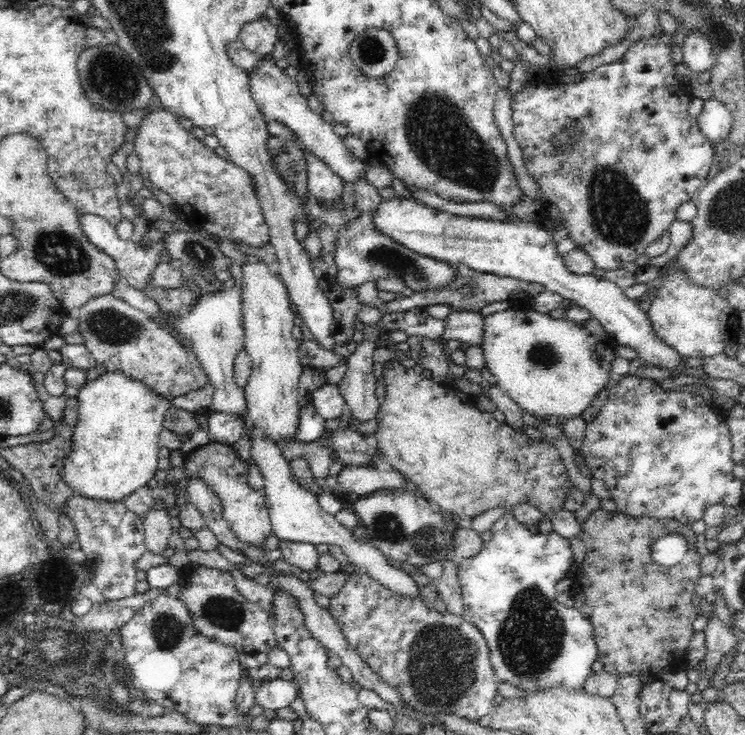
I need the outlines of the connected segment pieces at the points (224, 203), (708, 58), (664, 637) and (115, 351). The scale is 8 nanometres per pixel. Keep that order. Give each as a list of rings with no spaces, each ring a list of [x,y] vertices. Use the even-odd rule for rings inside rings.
[[[162,107],[150,111],[140,122],[138,134],[136,134],[136,150],[140,156],[139,174],[151,182],[154,188],[166,192],[182,213],[190,225],[205,228],[208,232],[216,234],[222,240],[228,242],[244,242],[252,248],[262,248],[270,242],[268,225],[265,224],[264,213],[260,210],[260,201],[256,198],[256,189],[253,188],[252,177],[244,169],[240,169],[228,159],[221,158],[214,149],[204,144],[190,131],[184,129],[178,116]]]
[[[690,31],[683,41],[683,62],[692,72],[709,76],[714,67],[715,54],[712,50],[712,41],[708,35],[700,31]]]
[[[599,508],[591,512],[588,519],[582,524],[580,536],[585,542],[588,551],[586,552],[586,560],[584,560],[584,564],[582,564],[582,572],[578,574],[578,580],[574,580],[574,586],[572,586],[571,595],[574,599],[573,607],[580,610],[584,616],[587,616],[590,618],[590,621],[592,621],[594,636],[597,640],[597,659],[604,663],[604,670],[614,676],[622,677],[628,674],[634,674],[634,672],[660,672],[661,670],[666,670],[666,668],[668,670],[684,669],[684,664],[686,664],[686,657],[684,656],[686,656],[686,650],[688,650],[688,642],[690,642],[690,638],[692,638],[692,634],[694,633],[692,622],[699,617],[698,613],[696,613],[696,607],[692,605],[692,598],[694,598],[694,594],[696,594],[698,579],[703,575],[700,570],[701,558],[698,557],[693,549],[698,535],[690,529],[689,524],[681,523],[680,521],[673,520],[673,518],[633,517],[627,513],[609,512],[606,511],[606,509]],[[670,533],[680,533],[684,535],[691,548],[687,551],[687,554],[684,554],[684,557],[676,566],[662,566],[661,564],[656,564],[652,561],[652,543],[661,536]]]
[[[112,294],[101,295],[90,299],[74,313],[78,318],[77,333],[82,335],[83,346],[103,370],[109,373],[120,371],[132,377],[132,380],[148,386],[152,392],[170,400],[209,384],[208,375],[191,348],[183,346],[181,340],[169,328],[161,328],[148,314],[130,306],[123,299],[114,298]]]

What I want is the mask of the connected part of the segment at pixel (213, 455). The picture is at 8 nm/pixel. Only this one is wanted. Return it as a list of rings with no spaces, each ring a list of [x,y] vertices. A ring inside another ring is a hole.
[[[208,443],[204,447],[198,447],[185,456],[186,477],[200,477],[212,487],[216,497],[220,497],[221,516],[228,521],[230,530],[236,538],[248,544],[264,550],[264,542],[272,532],[272,525],[266,499],[262,489],[254,489],[248,483],[249,470],[247,461],[243,461],[233,446],[225,446],[222,443]]]

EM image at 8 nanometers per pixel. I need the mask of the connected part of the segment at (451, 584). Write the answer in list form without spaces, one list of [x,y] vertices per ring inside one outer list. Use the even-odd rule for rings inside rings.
[[[458,560],[442,561],[443,573],[436,585],[440,601],[445,604],[448,612],[463,616],[464,603],[461,600],[461,584],[458,576]]]

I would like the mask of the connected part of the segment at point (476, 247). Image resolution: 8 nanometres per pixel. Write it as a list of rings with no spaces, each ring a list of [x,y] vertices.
[[[538,190],[536,200],[529,198],[525,193],[515,202],[515,205],[504,205],[501,210],[511,216],[506,219],[486,219],[478,217],[463,217],[448,212],[442,212],[438,209],[421,203],[415,199],[399,198],[382,201],[376,210],[372,212],[372,224],[376,225],[376,232],[384,233],[384,236],[392,238],[401,245],[408,247],[412,252],[435,258],[437,261],[446,262],[452,266],[464,265],[468,269],[481,273],[488,273],[500,277],[516,278],[517,280],[540,284],[545,290],[554,294],[560,294],[560,297],[571,301],[573,306],[581,307],[596,318],[600,325],[604,326],[607,334],[616,342],[616,345],[626,345],[638,351],[638,358],[646,365],[670,370],[671,378],[678,378],[684,374],[686,362],[684,358],[672,349],[672,346],[661,342],[653,330],[651,321],[647,312],[639,308],[638,301],[630,300],[625,296],[624,290],[618,288],[616,284],[603,280],[593,275],[582,276],[572,274],[565,266],[563,258],[558,255],[556,242],[548,227],[544,227],[544,218],[547,218],[548,205],[551,202]]]

